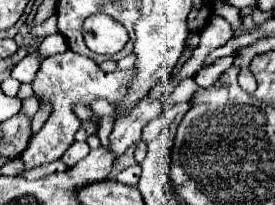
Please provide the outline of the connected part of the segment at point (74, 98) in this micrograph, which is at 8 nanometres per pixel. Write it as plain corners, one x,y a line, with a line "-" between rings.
68,49
66,53
52,55
48,59
44,59
38,73
36,73
36,79
32,81
32,85
34,85
34,95
42,103
50,103
52,111
50,111
50,117
46,119
44,127
38,131
36,137
32,137
28,149
22,153
26,169
32,169
36,165
60,159
60,155
74,143
74,133
82,125
82,121
74,115
72,107
78,105
78,103
90,105
98,97
108,99
112,105
118,103
124,95
128,95
128,89
130,89
130,83
132,83
132,77
134,77
132,73
134,73
132,69
104,73
90,57
78,55
72,49

